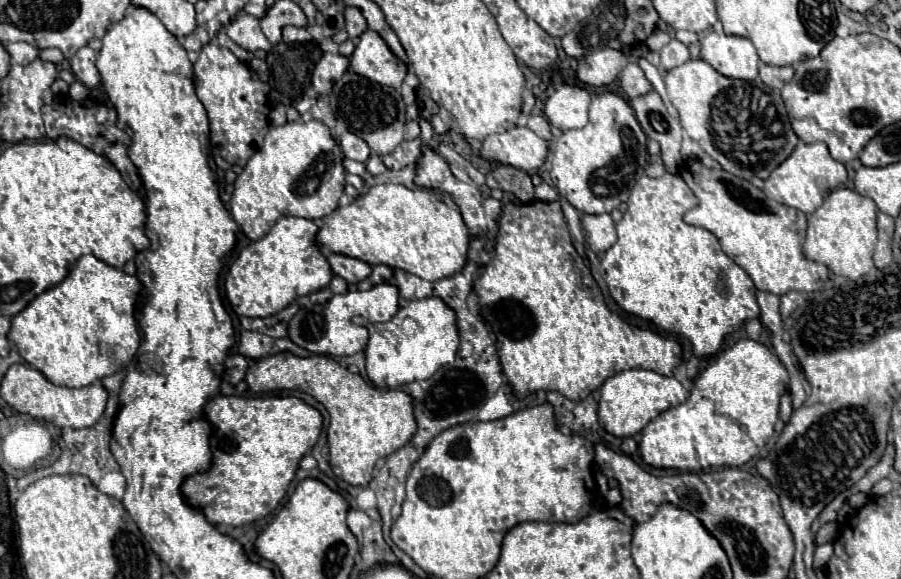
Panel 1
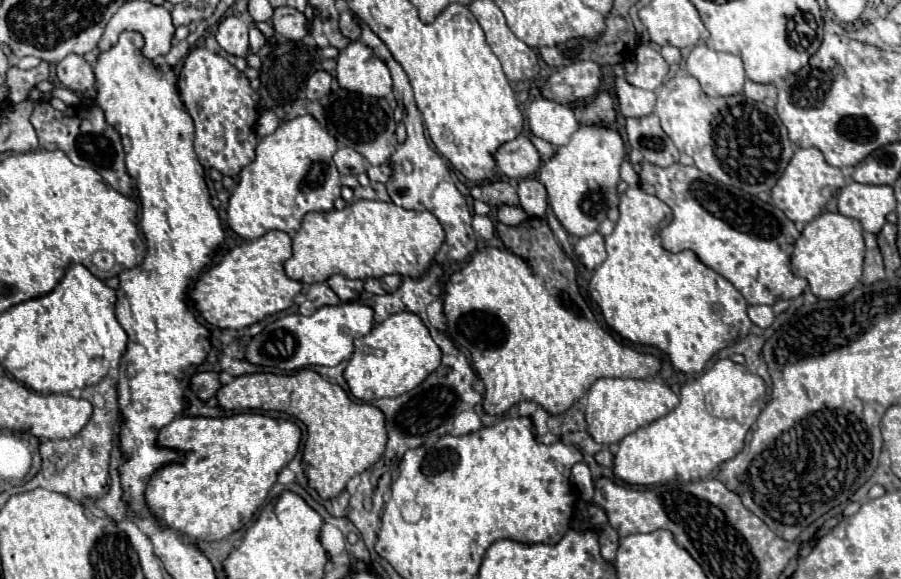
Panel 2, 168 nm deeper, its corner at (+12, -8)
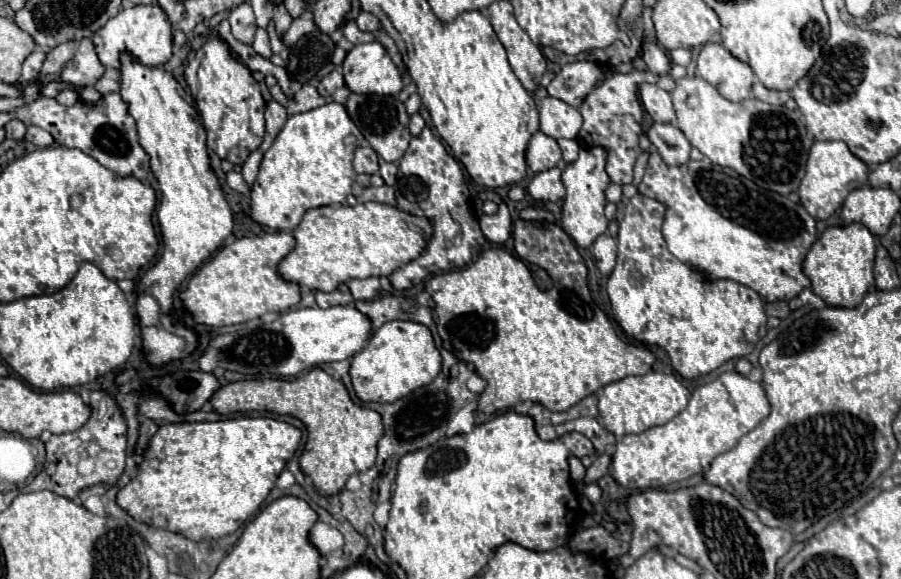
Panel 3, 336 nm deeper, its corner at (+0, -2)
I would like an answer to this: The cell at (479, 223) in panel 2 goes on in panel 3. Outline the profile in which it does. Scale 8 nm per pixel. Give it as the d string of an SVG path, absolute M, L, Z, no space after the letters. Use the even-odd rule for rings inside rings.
M499 204L499 212L493 216L481 216L481 230L487 240L503 244L511 236L511 216L507 210L507 204Z

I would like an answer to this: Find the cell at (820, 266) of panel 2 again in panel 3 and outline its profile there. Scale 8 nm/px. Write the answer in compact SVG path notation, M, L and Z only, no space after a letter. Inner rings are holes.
M851 222L845 226L829 226L809 248L803 270L811 280L811 290L829 306L857 306L873 286L875 236L867 226Z

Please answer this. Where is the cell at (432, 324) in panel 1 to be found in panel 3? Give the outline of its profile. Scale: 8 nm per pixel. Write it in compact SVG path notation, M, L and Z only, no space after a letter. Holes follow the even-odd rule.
M391 320L373 332L367 346L353 356L351 382L363 402L395 402L413 390L429 384L441 370L441 354L425 324Z

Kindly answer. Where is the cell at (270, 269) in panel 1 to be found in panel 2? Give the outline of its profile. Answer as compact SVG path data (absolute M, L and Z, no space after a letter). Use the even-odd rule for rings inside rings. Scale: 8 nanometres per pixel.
M271 230L265 236L229 250L219 264L199 276L191 300L199 314L211 326L221 330L241 330L265 316L287 310L303 284L287 278L283 264L291 256L291 238L285 232Z

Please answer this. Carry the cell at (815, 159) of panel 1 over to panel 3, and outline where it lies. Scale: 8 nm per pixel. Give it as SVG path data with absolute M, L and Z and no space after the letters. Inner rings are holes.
M815 142L809 150L807 158L807 172L799 186L799 200L801 206L813 216L813 218L829 218L845 200L845 196L863 184L867 184L869 168L865 162L861 162L857 156L849 152L845 142Z

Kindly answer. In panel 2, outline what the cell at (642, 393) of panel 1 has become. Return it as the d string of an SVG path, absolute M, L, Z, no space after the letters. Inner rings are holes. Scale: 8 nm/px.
M601 378L587 392L587 432L599 444L619 442L623 436L635 432L641 426L651 424L653 420L665 416L679 404L675 392L660 378L644 380Z

